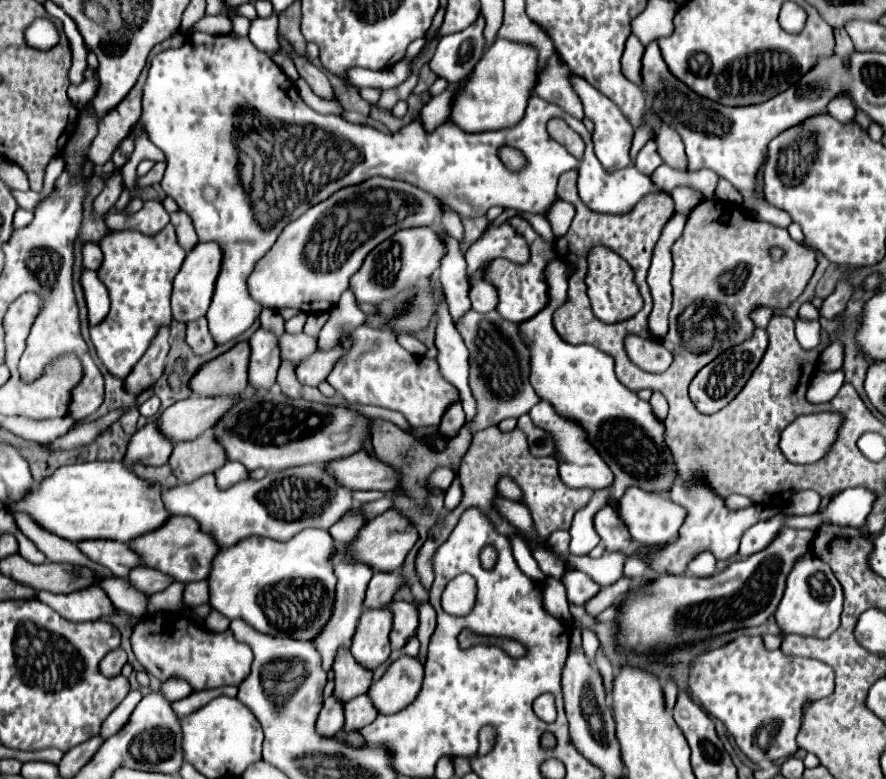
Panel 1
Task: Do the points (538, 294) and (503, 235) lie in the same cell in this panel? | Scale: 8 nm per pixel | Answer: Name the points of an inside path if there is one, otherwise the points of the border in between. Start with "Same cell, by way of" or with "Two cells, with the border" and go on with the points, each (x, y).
Two cells, with the border (495, 260), (506, 259), (519, 265), (526, 265), (527, 261), (530, 261), (531, 258), (527, 240), (520, 236), (510, 226), (510, 223), (507, 223)

